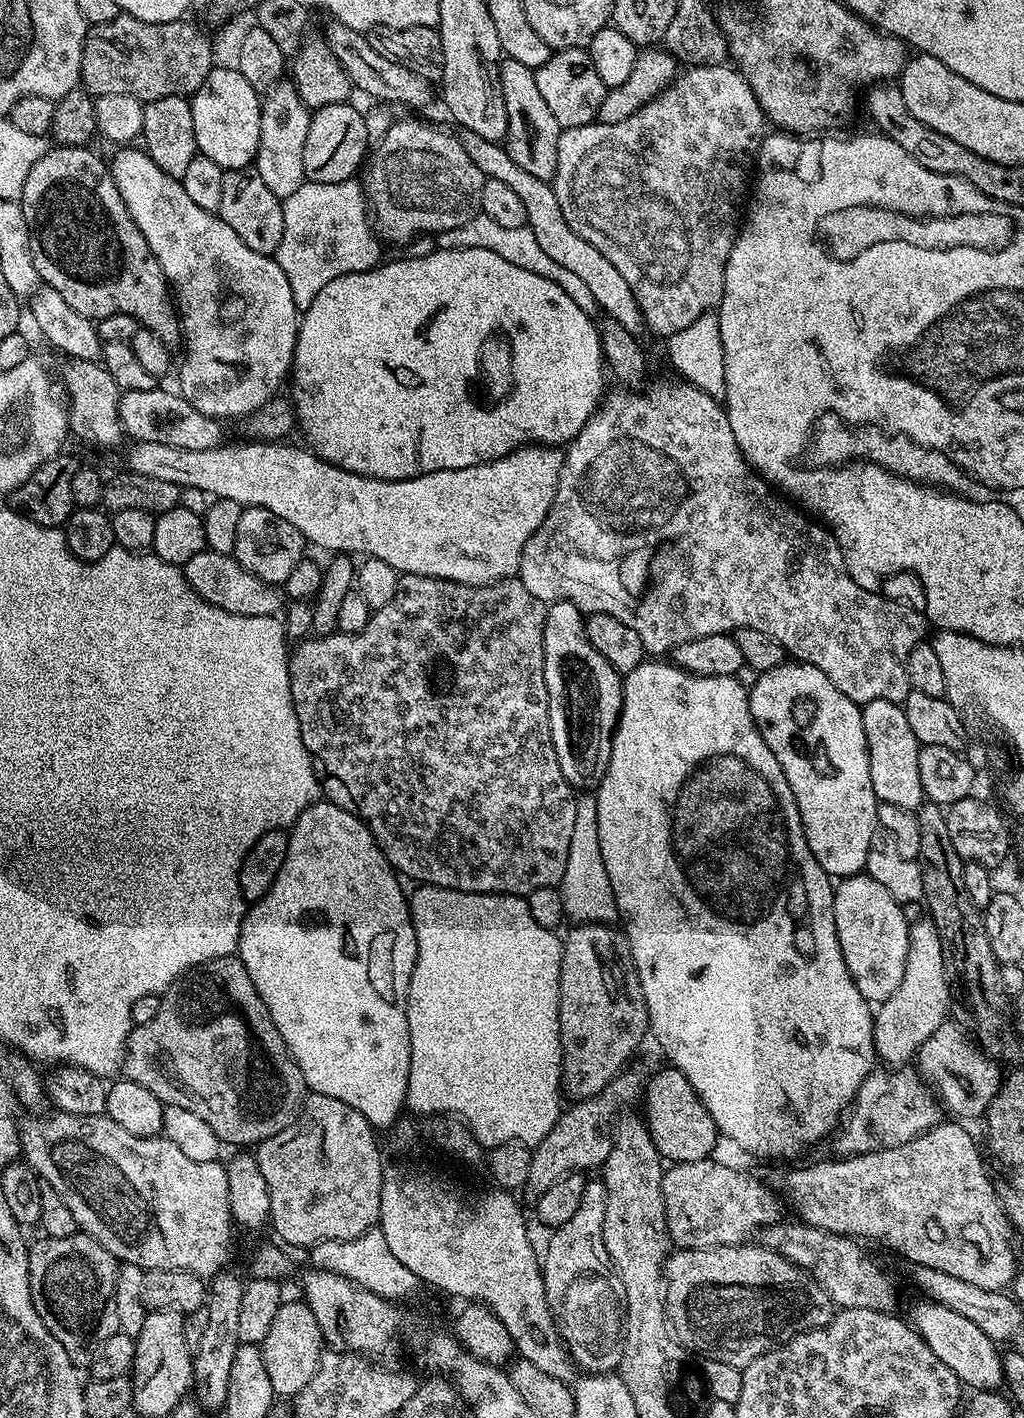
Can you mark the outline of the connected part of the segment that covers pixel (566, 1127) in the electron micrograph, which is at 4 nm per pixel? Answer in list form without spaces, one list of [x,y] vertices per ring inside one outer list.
[[[625,1070],[616,1079],[611,1080],[597,1096],[576,1100],[569,1108],[567,1105],[561,1111],[558,1122],[554,1122],[554,1130],[550,1130],[550,1134],[546,1134],[546,1138],[542,1138],[542,1142],[538,1142],[531,1149],[527,1191],[532,1191],[533,1197],[538,1198],[550,1185],[564,1176],[569,1176],[571,1172],[584,1174],[587,1173],[587,1168],[599,1169],[603,1166],[606,1158],[610,1158],[614,1139],[610,1125],[621,1113],[628,1110],[623,1108],[630,1107],[635,1100],[637,1103],[641,1096],[642,1076],[640,1080],[638,1073]]]

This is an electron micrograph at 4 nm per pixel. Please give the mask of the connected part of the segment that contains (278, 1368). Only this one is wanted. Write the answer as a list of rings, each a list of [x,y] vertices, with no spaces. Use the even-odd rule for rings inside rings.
[[[296,1300],[290,1301],[289,1304],[288,1301],[281,1303],[278,1315],[270,1325],[270,1331],[260,1343],[260,1353],[266,1362],[266,1375],[270,1378],[272,1395],[276,1398],[295,1398],[302,1386],[306,1386],[306,1382],[314,1378],[320,1365],[320,1355],[326,1350],[318,1318],[314,1318],[308,1304]]]

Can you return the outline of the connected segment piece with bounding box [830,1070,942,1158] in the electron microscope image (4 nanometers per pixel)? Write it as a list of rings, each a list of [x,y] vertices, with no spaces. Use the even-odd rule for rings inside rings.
[[[881,1070],[872,1071],[862,1082],[855,1100],[847,1109],[846,1118],[841,1119],[830,1143],[837,1157],[861,1156],[867,1152],[877,1152],[883,1148],[902,1146],[902,1142],[910,1142],[914,1137],[922,1135],[930,1130],[935,1124],[941,1123],[942,1112],[936,1108],[912,1108],[912,1076],[908,1070]]]

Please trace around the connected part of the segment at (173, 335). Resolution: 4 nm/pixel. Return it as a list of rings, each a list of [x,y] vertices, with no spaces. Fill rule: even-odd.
[[[51,147],[47,154],[34,164],[22,188],[18,206],[26,214],[28,228],[32,231],[30,250],[34,268],[47,287],[58,290],[66,303],[78,314],[93,322],[110,318],[110,314],[130,314],[141,328],[148,328],[166,346],[175,349],[181,343],[178,309],[170,299],[170,285],[158,266],[158,258],[146,246],[142,230],[130,216],[118,186],[114,186],[111,167],[91,147]]]

